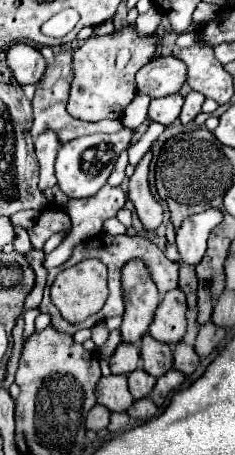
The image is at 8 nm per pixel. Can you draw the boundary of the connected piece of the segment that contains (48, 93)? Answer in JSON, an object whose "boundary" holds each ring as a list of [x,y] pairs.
{"boundary":[[[61,50],[55,60],[47,66],[43,78],[37,84],[37,92],[31,100],[33,104],[33,128],[31,128],[31,136],[37,138],[37,134],[41,134],[41,130],[57,130],[61,144],[69,142],[77,136],[85,136],[85,134],[97,134],[97,132],[117,132],[121,128],[120,119],[104,119],[101,122],[83,122],[77,118],[73,118],[71,114],[67,114],[66,105],[68,102],[70,86],[73,79],[73,51]]]}

